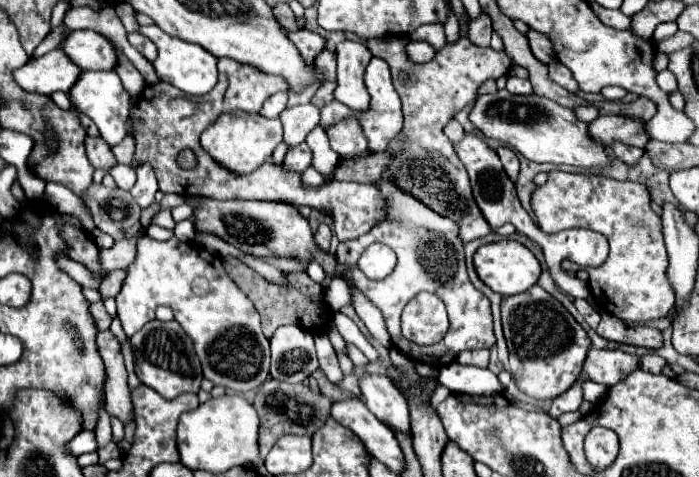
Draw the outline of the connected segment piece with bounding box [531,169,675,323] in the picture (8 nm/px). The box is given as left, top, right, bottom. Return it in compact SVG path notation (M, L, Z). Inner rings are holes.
M553 169L547 183L535 189L531 199L535 221L545 233L571 227L599 231L609 241L609 257L603 265L585 269L595 305L627 323L645 323L667 317L675 295L667 283L667 251L661 217L651 209L649 191L643 183L617 181L605 175L565 173ZM643 317L643 319L635 319Z

